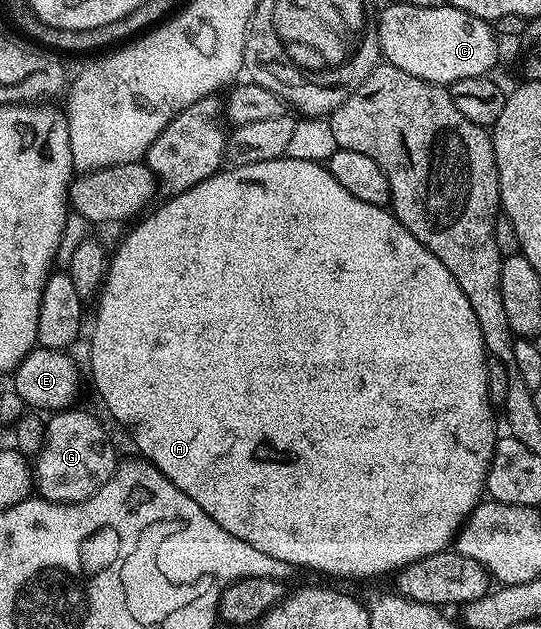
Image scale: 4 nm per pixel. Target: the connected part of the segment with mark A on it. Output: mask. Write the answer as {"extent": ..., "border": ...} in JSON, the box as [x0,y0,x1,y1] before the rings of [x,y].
{"extent":[91,157,497,579],"border":[[[284,157],[273,161],[257,161],[257,165],[220,169],[205,181],[193,185],[193,189],[185,189],[163,202],[167,203],[161,204],[159,208],[156,206],[134,224],[136,227],[120,241],[119,248],[110,256],[107,278],[103,280],[103,290],[97,296],[99,308],[95,311],[95,328],[91,331],[91,379],[108,413],[131,434],[139,450],[136,452],[152,463],[166,479],[173,481],[173,485],[177,485],[185,497],[193,497],[193,501],[197,501],[197,505],[201,505],[201,509],[205,509],[205,513],[209,513],[209,517],[213,517],[213,521],[217,521],[225,533],[233,533],[233,537],[240,541],[249,541],[253,549],[269,553],[269,557],[277,557],[277,561],[287,564],[291,569],[308,567],[311,571],[336,575],[339,579],[371,579],[374,575],[387,575],[390,571],[398,573],[421,557],[448,550],[460,527],[471,516],[471,510],[478,507],[484,498],[497,438],[495,419],[491,416],[493,404],[487,395],[489,348],[483,344],[481,325],[477,325],[477,317],[473,317],[473,305],[469,305],[465,293],[461,293],[461,285],[453,281],[453,273],[449,273],[449,269],[445,269],[445,265],[441,265],[441,261],[437,261],[437,257],[433,257],[433,253],[429,253],[429,249],[425,249],[425,245],[421,245],[421,241],[417,241],[417,237],[413,237],[413,233],[409,233],[387,207],[365,205],[365,201],[353,197],[353,193],[347,192],[322,162]]]}

